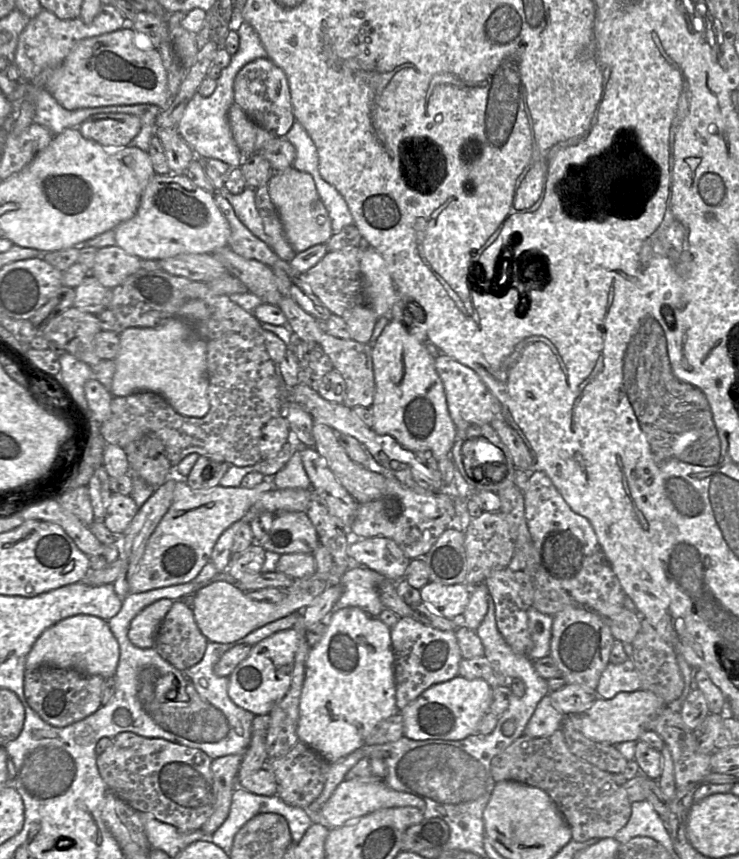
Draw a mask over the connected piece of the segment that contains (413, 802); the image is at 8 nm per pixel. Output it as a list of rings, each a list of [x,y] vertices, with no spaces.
[[[344,779],[322,806],[320,815],[323,823],[321,824],[325,824],[329,828],[338,828],[382,808],[406,806],[415,807],[423,812],[426,803],[416,795],[391,789],[384,781],[360,782]]]

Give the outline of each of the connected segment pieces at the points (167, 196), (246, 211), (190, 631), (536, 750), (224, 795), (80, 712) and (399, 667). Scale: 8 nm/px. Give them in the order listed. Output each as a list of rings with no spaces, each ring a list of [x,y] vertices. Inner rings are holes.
[[[154,174],[145,187],[136,214],[114,229],[116,246],[139,259],[161,260],[179,254],[211,254],[226,247],[230,226],[217,207],[213,193],[190,181],[183,174]]]
[[[247,186],[240,194],[232,194],[226,189],[218,192],[230,203],[239,221],[270,247],[270,238],[264,232],[262,219],[255,206],[255,189]]]
[[[185,599],[175,600],[157,633],[156,651],[175,668],[185,670],[200,662],[207,643],[196,624],[190,603]]]
[[[557,729],[549,736],[538,738],[523,734],[492,759],[491,773],[496,783],[511,780],[545,791],[569,824],[572,833],[571,840],[577,842],[585,842],[591,838],[614,838],[631,816],[631,803],[625,790],[613,780],[610,773],[575,756],[565,742],[562,729]]]
[[[232,754],[217,757],[211,761],[214,790],[216,799],[211,816],[202,825],[201,830],[212,835],[226,820],[231,802],[233,790],[238,785],[237,774],[243,755]]]
[[[41,666],[26,670],[24,695],[30,707],[48,724],[66,727],[96,712],[101,706],[106,679],[100,675],[87,675],[75,669]]]
[[[401,617],[390,628],[390,636],[394,654],[396,704],[400,711],[429,687],[459,675],[462,655],[455,631],[439,630],[414,618]]]

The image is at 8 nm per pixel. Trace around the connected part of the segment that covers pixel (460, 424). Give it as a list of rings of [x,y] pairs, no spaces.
[[[441,353],[435,358],[435,369],[442,380],[448,410],[456,430],[466,430],[470,425],[490,424],[494,420],[504,419],[499,401],[471,368]]]

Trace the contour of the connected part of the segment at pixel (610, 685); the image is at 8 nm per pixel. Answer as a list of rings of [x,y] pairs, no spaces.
[[[631,659],[623,663],[609,663],[596,687],[598,698],[611,699],[621,692],[634,692],[641,689],[641,680]]]

